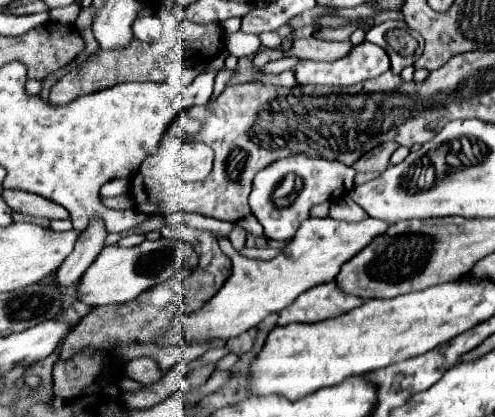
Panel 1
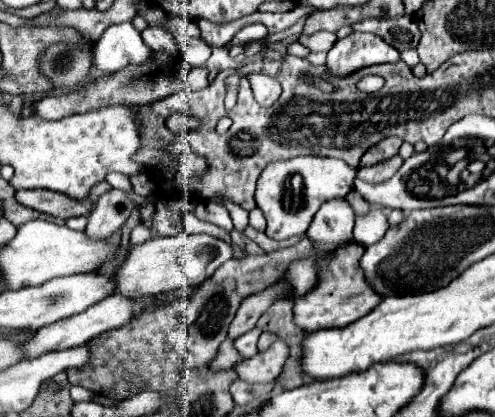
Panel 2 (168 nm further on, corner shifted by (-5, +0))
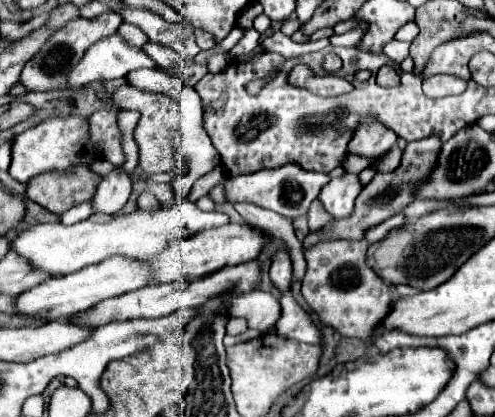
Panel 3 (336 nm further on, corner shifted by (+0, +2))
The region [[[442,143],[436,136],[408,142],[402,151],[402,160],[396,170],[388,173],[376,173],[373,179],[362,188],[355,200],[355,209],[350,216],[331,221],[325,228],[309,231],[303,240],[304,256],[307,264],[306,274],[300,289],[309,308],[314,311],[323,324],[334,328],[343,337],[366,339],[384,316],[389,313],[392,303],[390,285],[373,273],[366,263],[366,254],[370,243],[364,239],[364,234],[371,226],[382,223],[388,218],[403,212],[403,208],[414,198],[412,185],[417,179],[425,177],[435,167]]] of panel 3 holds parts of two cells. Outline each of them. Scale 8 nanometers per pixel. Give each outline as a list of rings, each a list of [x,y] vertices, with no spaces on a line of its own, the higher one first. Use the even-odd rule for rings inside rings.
[[[436,136],[408,142],[402,151],[402,160],[396,170],[388,173],[376,173],[373,179],[362,188],[355,200],[355,209],[350,216],[331,221],[325,228],[309,231],[303,240],[307,250],[322,240],[360,240],[371,226],[382,223],[388,218],[403,212],[403,208],[414,198],[412,185],[417,179],[425,177],[435,167],[442,143]]]
[[[322,240],[315,246],[304,250],[307,264],[306,274],[300,289],[309,308],[314,311],[323,324],[334,328],[343,337],[366,339],[384,316],[389,313],[392,303],[390,285],[373,273],[366,263],[366,254],[370,243],[360,240]]]

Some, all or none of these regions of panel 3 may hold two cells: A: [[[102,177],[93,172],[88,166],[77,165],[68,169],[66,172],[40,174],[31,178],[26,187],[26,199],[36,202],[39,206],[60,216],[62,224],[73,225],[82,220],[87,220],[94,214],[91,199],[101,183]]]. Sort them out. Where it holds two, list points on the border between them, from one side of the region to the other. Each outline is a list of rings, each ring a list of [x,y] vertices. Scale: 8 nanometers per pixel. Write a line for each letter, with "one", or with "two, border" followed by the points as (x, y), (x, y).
A: two, border (89, 201), (73, 205), (60, 217)

